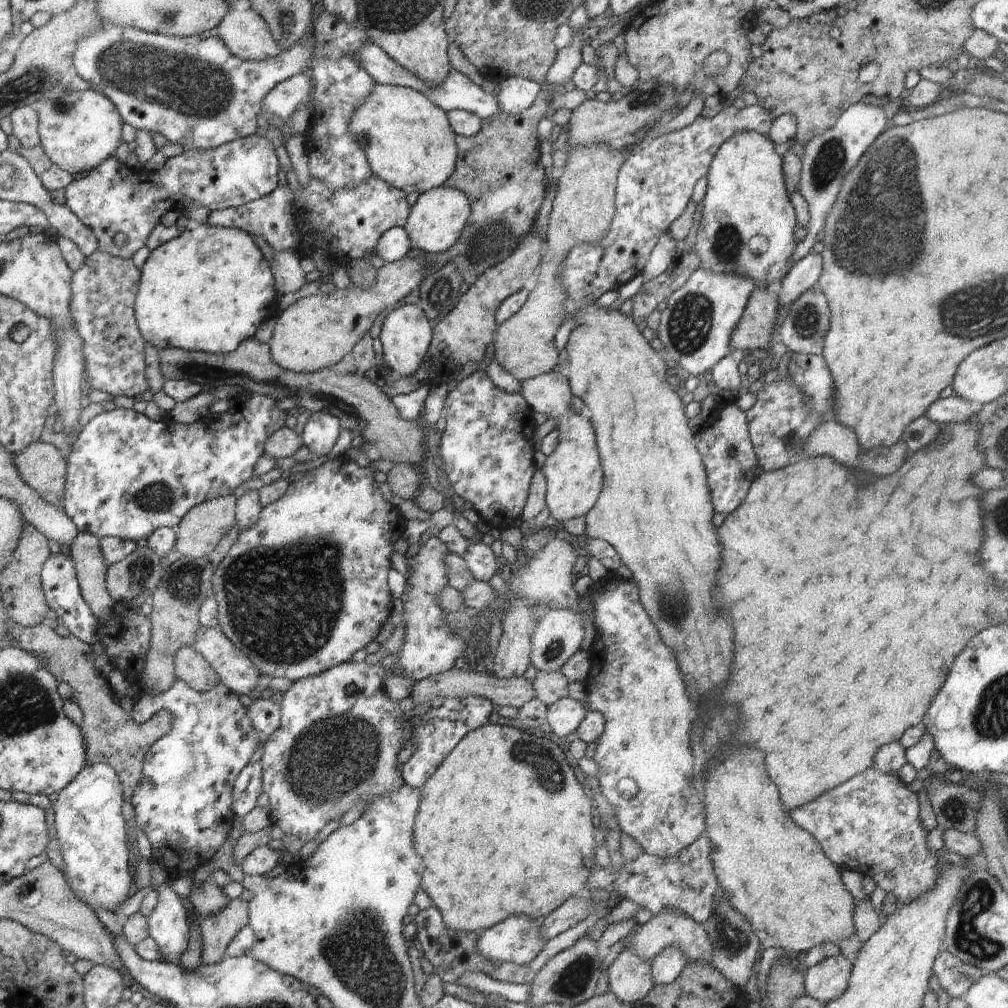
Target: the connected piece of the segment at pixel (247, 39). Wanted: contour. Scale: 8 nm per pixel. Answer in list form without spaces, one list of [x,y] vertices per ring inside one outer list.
[[[251,8],[244,11],[231,9],[217,27],[218,36],[225,42],[229,52],[239,59],[262,62],[285,51],[272,36],[266,21]]]

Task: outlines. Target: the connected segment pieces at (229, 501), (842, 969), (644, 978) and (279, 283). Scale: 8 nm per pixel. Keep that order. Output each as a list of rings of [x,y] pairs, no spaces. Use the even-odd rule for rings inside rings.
[[[228,495],[203,502],[191,508],[176,526],[175,549],[182,557],[197,559],[210,554],[218,543],[226,536],[227,532],[237,524],[235,519],[236,495]]]
[[[842,953],[808,967],[804,973],[806,994],[822,1004],[838,998],[847,989],[852,967]]]
[[[623,949],[608,971],[609,990],[623,1003],[643,999],[654,988],[651,961],[639,957],[632,949]]]
[[[274,251],[270,264],[278,292],[296,294],[306,284],[306,273],[300,267],[299,258],[290,251]]]

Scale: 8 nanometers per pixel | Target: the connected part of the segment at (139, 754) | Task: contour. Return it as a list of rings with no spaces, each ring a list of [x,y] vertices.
[[[9,620],[7,630],[9,637],[18,641],[20,649],[37,654],[37,658],[59,683],[70,684],[71,699],[78,704],[83,714],[81,731],[87,744],[86,764],[106,763],[114,767],[123,785],[123,794],[130,800],[142,774],[144,757],[150,750],[152,741],[171,729],[172,714],[162,709],[151,715],[145,723],[137,723],[130,712],[120,707],[119,698],[110,687],[109,681],[94,667],[96,655],[92,646],[76,637],[60,636],[54,629],[42,623],[25,627]]]

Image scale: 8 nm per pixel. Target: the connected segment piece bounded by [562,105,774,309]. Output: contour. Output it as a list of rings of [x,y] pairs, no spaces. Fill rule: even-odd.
[[[751,105],[744,109],[736,109],[731,106],[720,109],[719,113],[712,118],[700,115],[692,124],[681,130],[664,133],[655,139],[642,142],[639,149],[628,156],[620,167],[615,189],[616,212],[606,236],[598,244],[576,244],[564,258],[562,284],[573,308],[583,309],[594,301],[598,301],[604,292],[619,290],[634,276],[641,274],[660,235],[669,232],[670,224],[682,213],[684,214],[696,182],[707,176],[712,160],[714,160],[720,146],[726,140],[730,140],[732,136],[736,136],[738,132],[754,131],[767,136],[773,120],[772,116],[760,105]]]

